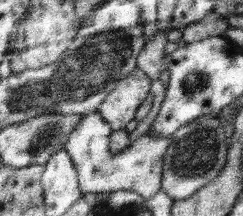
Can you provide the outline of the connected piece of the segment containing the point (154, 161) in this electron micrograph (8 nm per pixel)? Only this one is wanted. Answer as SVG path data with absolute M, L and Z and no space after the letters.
M90 112L80 118L79 124L68 135L64 149L70 155L77 171L80 192L100 194L129 190L148 200L161 189L163 159L171 147L171 137L160 137L147 132L135 143L116 153L111 152L111 137L115 129L98 113Z

